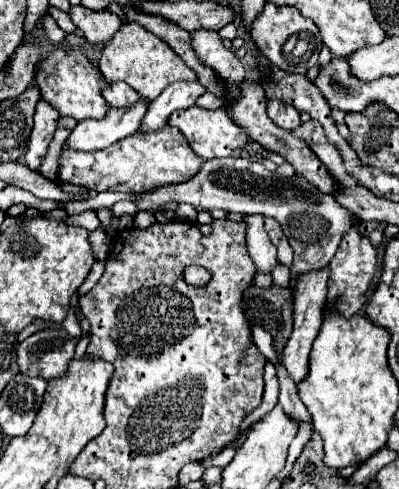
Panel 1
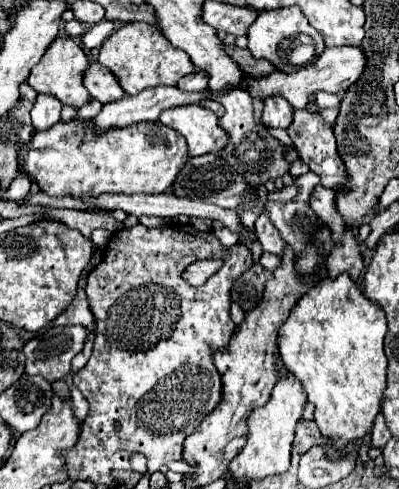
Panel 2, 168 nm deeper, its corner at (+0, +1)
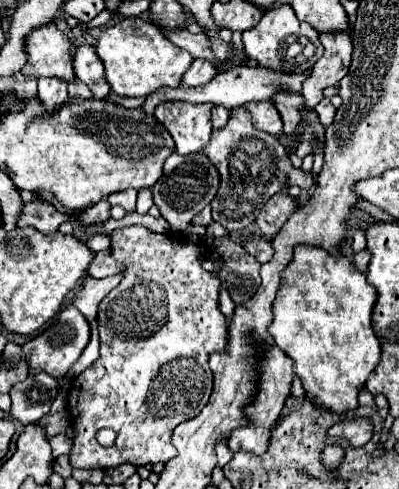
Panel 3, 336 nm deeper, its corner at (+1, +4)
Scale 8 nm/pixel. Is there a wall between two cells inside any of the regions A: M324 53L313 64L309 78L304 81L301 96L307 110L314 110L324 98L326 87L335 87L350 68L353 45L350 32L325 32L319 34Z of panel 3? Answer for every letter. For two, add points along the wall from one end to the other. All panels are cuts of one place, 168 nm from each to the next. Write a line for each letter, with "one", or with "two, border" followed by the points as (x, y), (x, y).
A: one

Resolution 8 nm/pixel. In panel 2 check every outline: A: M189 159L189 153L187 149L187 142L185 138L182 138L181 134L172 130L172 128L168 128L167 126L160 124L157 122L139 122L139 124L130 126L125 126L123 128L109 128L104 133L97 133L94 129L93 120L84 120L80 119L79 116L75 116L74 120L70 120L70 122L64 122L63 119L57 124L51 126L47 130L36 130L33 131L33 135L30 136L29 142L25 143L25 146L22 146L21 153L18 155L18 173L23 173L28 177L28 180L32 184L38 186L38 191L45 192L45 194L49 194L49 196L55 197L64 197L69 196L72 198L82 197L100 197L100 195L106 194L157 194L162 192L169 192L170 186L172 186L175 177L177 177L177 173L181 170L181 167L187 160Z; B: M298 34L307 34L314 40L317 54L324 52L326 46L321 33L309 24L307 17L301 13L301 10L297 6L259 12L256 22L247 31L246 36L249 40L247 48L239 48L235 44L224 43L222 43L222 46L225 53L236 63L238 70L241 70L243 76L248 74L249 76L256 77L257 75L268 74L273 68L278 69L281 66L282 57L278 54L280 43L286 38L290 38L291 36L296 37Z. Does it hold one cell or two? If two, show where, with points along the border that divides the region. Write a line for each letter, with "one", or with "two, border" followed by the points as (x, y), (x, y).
A: one
B: two, border (247, 47), (254, 57), (267, 60), (273, 67)

